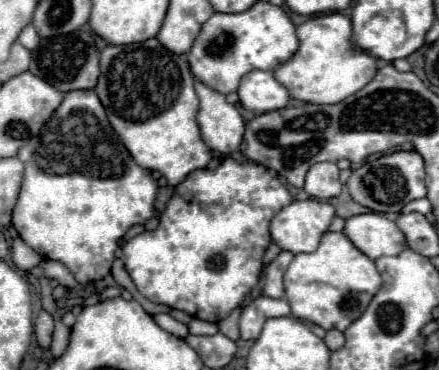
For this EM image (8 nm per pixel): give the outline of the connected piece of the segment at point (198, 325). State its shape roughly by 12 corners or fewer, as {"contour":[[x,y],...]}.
{"contour":[[193,318],[191,334],[217,334],[217,324]]}

